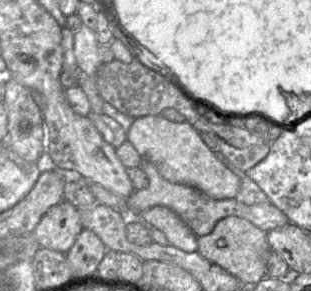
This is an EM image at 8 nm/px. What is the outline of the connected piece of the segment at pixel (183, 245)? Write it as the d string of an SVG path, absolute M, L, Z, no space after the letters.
M154 206L140 214L135 214L142 222L148 222L161 230L169 244L184 252L192 253L198 249L198 237L190 227L171 209Z

